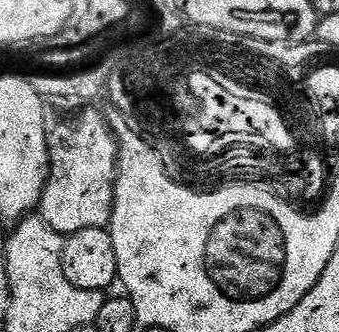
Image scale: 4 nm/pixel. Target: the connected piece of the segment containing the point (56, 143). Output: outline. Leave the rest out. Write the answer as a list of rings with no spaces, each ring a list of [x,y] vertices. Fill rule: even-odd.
[[[82,109],[75,117],[62,117],[59,121],[54,118],[54,115],[47,116],[46,142],[48,143],[48,151],[50,152],[50,172],[46,175],[46,186],[37,207],[37,212],[44,219],[44,223],[48,223],[48,227],[52,227],[56,232],[63,235],[69,235],[76,231],[84,231],[85,229],[107,228],[110,223],[110,216],[114,210],[114,179],[118,176],[118,142],[114,134],[110,132],[110,125],[106,122],[106,113],[98,109]]]

